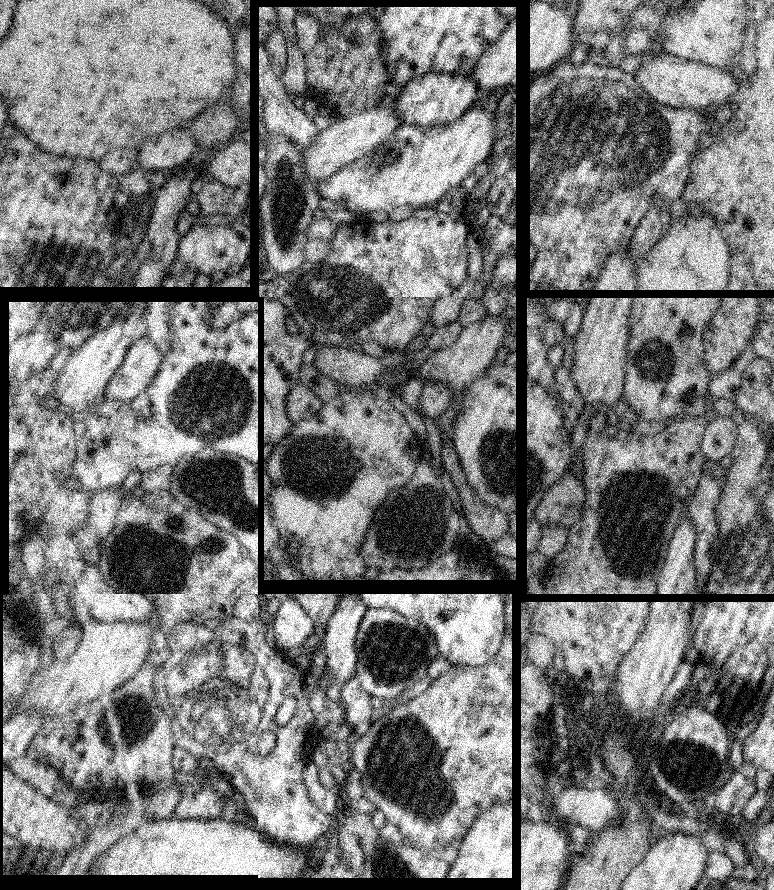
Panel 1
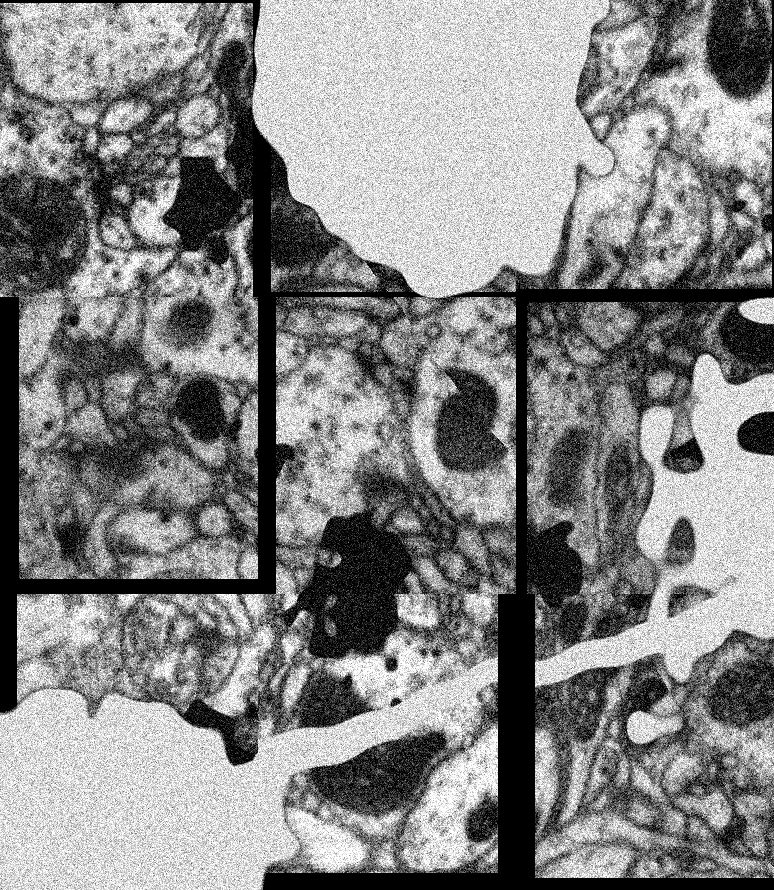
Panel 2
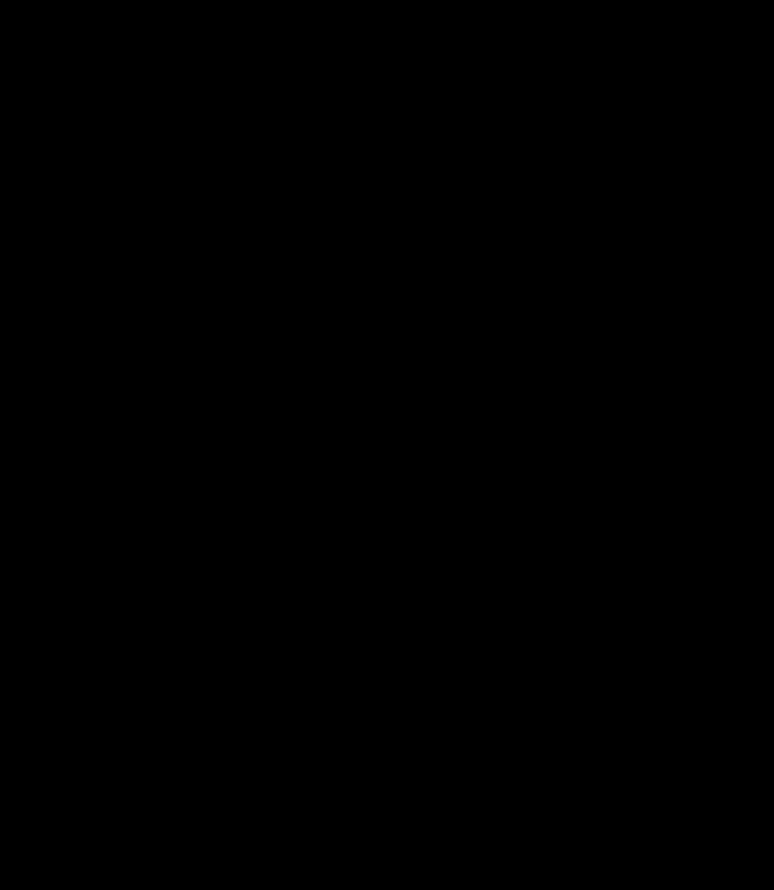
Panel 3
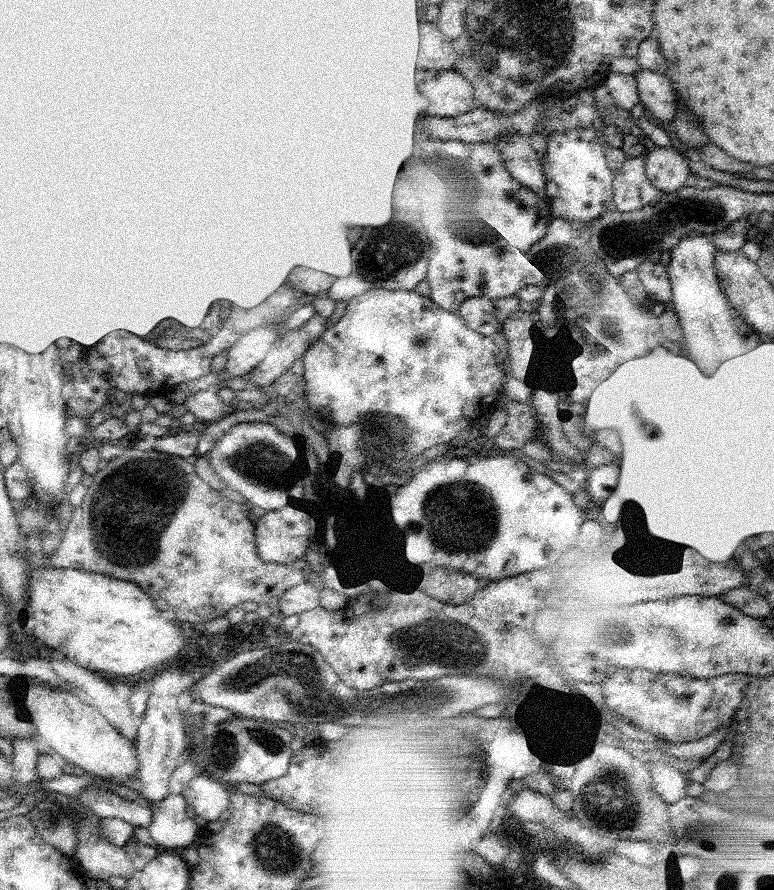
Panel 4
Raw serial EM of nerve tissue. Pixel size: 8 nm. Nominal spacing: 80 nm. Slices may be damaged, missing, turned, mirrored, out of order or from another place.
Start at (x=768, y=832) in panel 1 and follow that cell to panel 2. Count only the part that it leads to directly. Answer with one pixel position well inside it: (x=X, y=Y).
(x=750, y=812)

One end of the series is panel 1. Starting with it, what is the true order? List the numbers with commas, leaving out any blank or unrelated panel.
1, 4, 2

